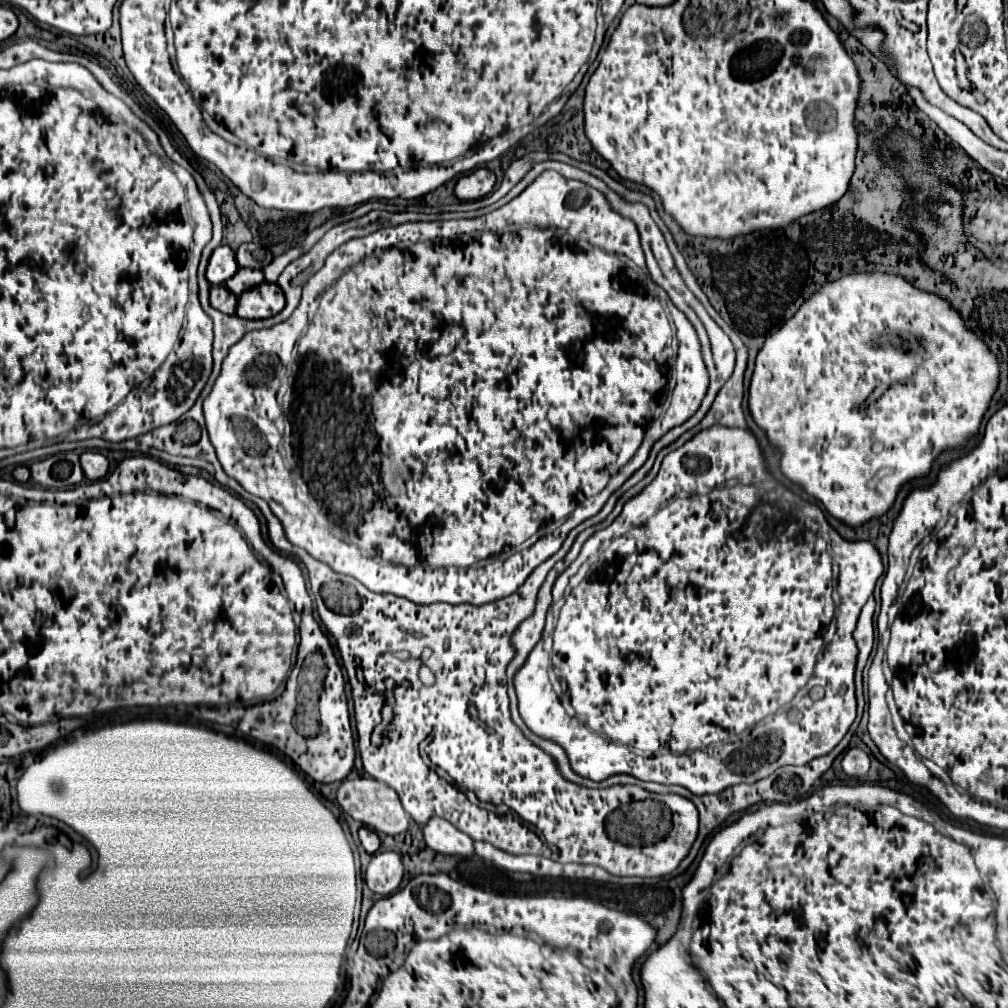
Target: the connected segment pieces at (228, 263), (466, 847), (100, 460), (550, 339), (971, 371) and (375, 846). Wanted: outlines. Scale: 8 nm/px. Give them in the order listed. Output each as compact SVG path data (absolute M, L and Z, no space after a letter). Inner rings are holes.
M219 246L211 254L211 260L209 260L209 266L207 266L207 280L211 284L223 284L237 270L239 270L239 266L237 266L235 252L229 246Z
M433 818L429 826L423 828L423 836L429 848L443 856L457 856L457 858L471 858L475 854L473 840L457 830L453 824L441 818Z
M83 452L81 454L81 468L83 468L87 480L101 480L109 470L109 462L99 452Z
M547 170L539 174L525 192L487 216L447 222L407 222L401 226L381 228L365 238L339 246L327 256L323 268L305 284L301 306L298 305L283 324L253 330L229 348L221 374L211 394L203 400L209 440L215 446L217 458L227 476L235 478L249 494L259 496L269 504L271 512L281 520L291 544L329 564L335 572L353 576L367 590L403 596L417 604L471 602L479 606L505 598L513 594L541 562L561 548L563 540L577 524L595 516L603 508L609 494L645 464L655 440L693 416L707 392L709 374L701 358L697 334L689 320L671 303L667 293L660 287L657 289L662 300L657 298L655 284L649 280L645 270L645 258L635 224L615 214L603 194L595 188L577 180L565 180L559 172ZM295 344L297 356L289 370L295 376L295 384L287 414L291 424L293 460L287 470L287 460L283 462L279 454L281 434L275 424L281 416L277 388L291 364L289 356ZM345 396L351 396L351 406L341 406ZM315 464L317 492L313 490Z
M853 272L839 280L827 282L819 290L815 290L811 298L805 300L803 306L775 334L771 334L765 340L765 344L757 352L755 370L749 384L749 412L753 422L767 434L769 444L779 450L781 472L787 476L787 480L799 484L813 498L823 502L825 510L833 518L847 524L849 528L857 528L889 512L895 504L899 488L903 488L907 482L929 476L935 458L943 454L943 450L963 450L963 446L979 434L983 414L989 410L997 388L999 388L997 356L989 350L987 342L981 336L977 336L969 326L965 326L961 312L955 310L949 300L911 286L911 282L905 276Z
M361 828L359 830L359 840L361 840L361 844L363 844L363 848L365 848L367 854L375 854L379 850L379 844L381 842L379 842L379 836L373 830Z

